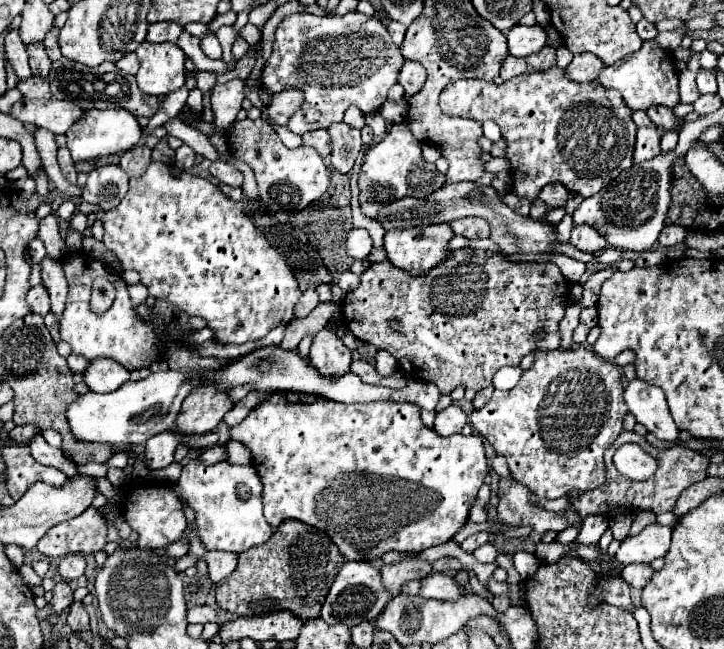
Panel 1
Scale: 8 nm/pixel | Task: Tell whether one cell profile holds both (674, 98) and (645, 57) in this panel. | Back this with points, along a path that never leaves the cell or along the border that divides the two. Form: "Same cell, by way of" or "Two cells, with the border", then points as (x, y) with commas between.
Same cell, by way of (670, 99), (654, 87)

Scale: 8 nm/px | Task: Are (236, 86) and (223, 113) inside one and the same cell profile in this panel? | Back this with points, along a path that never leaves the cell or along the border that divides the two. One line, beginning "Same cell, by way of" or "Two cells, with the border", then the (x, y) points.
Same cell, by way of (226, 100)

